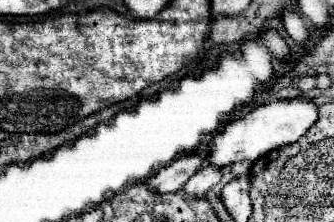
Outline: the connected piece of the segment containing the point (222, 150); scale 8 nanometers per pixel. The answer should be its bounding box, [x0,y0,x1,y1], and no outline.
[205,99,317,167]

